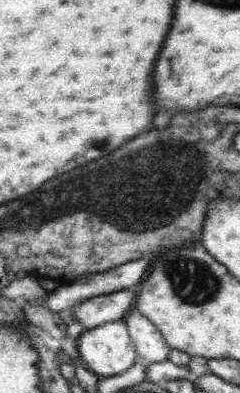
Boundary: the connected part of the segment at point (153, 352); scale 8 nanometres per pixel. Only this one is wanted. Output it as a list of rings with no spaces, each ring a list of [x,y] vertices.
[[[135,307],[123,317],[128,324],[131,338],[145,362],[161,362],[169,359],[172,346],[166,341],[163,333]]]

